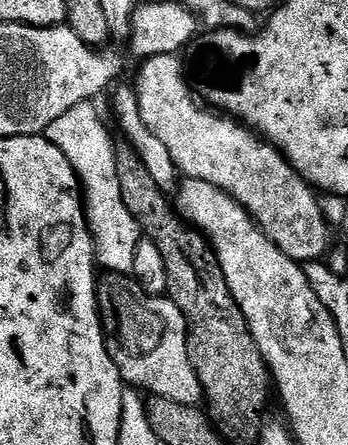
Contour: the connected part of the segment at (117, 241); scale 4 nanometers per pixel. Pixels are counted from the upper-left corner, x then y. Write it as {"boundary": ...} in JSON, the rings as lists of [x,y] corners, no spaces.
{"boundary":[[[90,102],[72,106],[68,114],[60,114],[60,118],[56,118],[56,122],[46,128],[44,135],[57,148],[64,150],[64,158],[72,162],[72,170],[78,175],[84,197],[86,221],[90,224],[90,232],[94,236],[97,263],[101,267],[103,264],[107,273],[130,274],[134,271],[138,245],[144,232],[122,197],[118,159],[114,153],[116,140],[110,137],[101,114],[94,106]]]}

